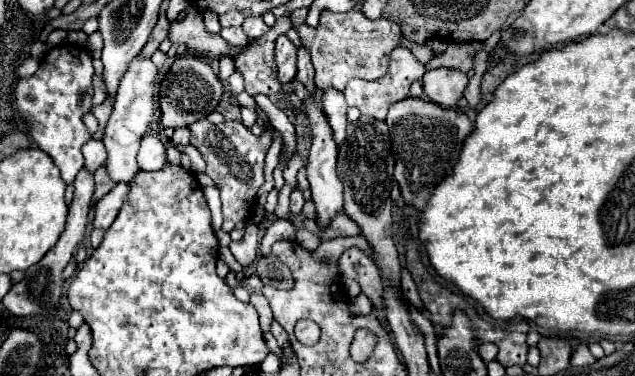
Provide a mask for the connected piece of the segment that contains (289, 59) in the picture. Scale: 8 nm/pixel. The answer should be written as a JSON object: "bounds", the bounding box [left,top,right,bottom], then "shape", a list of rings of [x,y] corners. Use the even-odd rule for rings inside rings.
{"bounds":[275,35,297,85],"shape":[[[279,35],[275,45],[275,61],[279,69],[279,81],[285,85],[297,73],[297,47],[287,35]]]}

